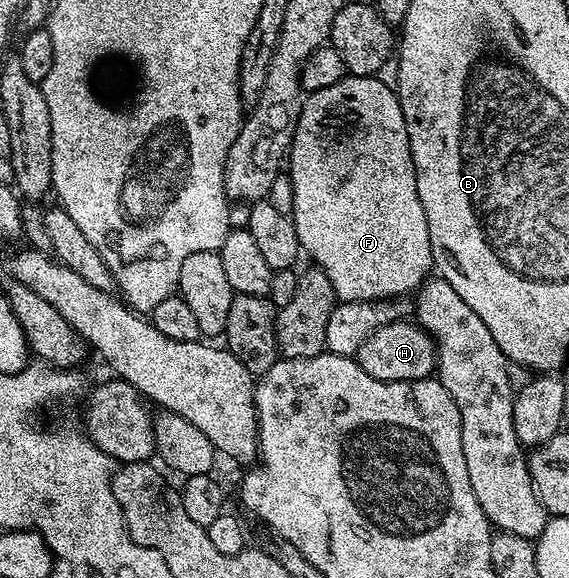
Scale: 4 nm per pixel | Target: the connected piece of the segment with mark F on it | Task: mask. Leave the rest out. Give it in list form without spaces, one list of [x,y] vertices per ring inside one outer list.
[[[351,74],[344,77],[343,80],[334,82],[334,86],[326,86],[317,92],[307,93],[304,97],[304,105],[302,106],[302,114],[298,118],[298,126],[296,132],[292,136],[292,146],[288,150],[286,157],[286,175],[293,184],[293,208],[292,221],[294,222],[294,230],[298,230],[298,242],[305,257],[309,256],[311,263],[315,267],[320,268],[326,274],[326,278],[330,278],[330,286],[334,286],[337,301],[341,300],[391,300],[393,298],[404,298],[409,294],[415,293],[425,280],[429,279],[430,273],[434,268],[432,259],[432,247],[430,246],[430,226],[426,222],[426,210],[422,210],[422,198],[418,198],[418,182],[416,181],[416,171],[414,170],[414,158],[410,154],[410,138],[406,134],[406,118],[402,114],[402,106],[400,105],[400,97],[394,91],[391,83],[383,84],[380,78],[376,76],[353,76]]]

